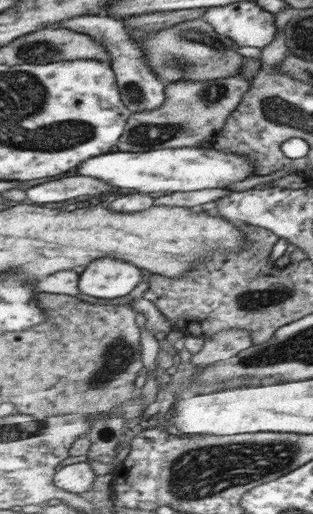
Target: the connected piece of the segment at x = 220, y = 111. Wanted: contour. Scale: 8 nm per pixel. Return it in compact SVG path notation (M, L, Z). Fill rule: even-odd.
M231 76L209 81L173 81L165 85L165 102L161 107L153 111L134 113L126 119L125 134L119 139L118 151L139 153L142 151L153 151L159 149L175 149L183 147L197 148L201 142L212 140L223 127L227 116L237 108L240 98L245 95L251 83L241 76Z

